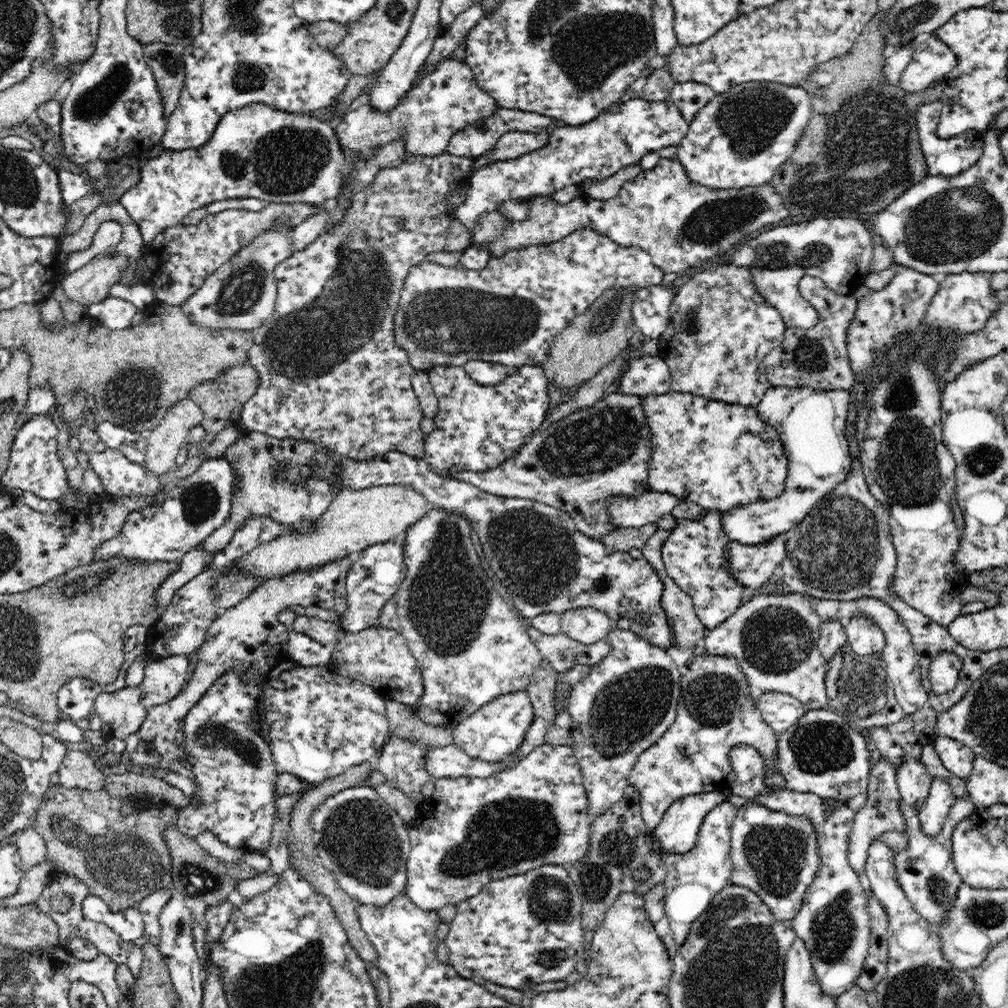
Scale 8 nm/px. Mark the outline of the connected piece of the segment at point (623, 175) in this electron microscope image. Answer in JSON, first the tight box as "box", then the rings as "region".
{"box":[578,163,641,200],"region":[[[639,163],[626,165],[603,181],[588,179],[578,186],[584,195],[590,195],[598,200],[608,200],[614,196],[618,196],[620,188],[623,188],[628,180],[632,180],[634,176],[638,176],[641,169]]]}

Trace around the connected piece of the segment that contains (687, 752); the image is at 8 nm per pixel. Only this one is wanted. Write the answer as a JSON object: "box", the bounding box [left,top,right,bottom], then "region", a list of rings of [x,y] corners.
{"box":[629,654,785,830],"region":[[[696,654],[688,663],[688,671],[681,675],[681,700],[677,708],[676,718],[670,728],[648,750],[645,750],[632,768],[629,785],[636,788],[639,794],[641,818],[646,828],[655,830],[660,824],[664,813],[670,806],[684,796],[716,792],[724,793],[735,784],[737,773],[730,763],[730,751],[736,745],[750,745],[756,748],[763,758],[764,778],[766,787],[783,788],[785,779],[783,774],[777,773],[776,748],[778,735],[762,718],[761,712],[748,695],[749,687],[745,674],[740,670],[734,657],[724,657],[708,654]]]}

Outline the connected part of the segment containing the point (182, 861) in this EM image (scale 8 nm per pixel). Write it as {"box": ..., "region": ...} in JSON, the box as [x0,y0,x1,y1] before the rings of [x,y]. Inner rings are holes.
{"box":[164,829,258,907],"region":[[[167,829],[164,836],[168,841],[171,856],[171,887],[184,897],[201,900],[210,907],[217,906],[236,895],[238,882],[258,875],[257,871],[243,860],[224,863],[216,859],[197,840],[181,834],[177,829]]]}

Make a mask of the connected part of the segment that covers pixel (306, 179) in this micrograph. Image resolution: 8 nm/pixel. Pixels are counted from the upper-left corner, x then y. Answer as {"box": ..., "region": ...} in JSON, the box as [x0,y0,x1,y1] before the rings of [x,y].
{"box":[119,103,348,244],"region":[[[252,103],[227,112],[220,118],[214,135],[204,147],[180,151],[167,149],[154,158],[140,158],[135,165],[140,182],[120,196],[119,202],[138,223],[144,244],[160,231],[183,222],[183,218],[216,200],[256,198],[266,203],[306,203],[322,205],[341,193],[342,172],[348,168],[339,136],[328,123],[314,115],[291,113],[264,103]]]}

